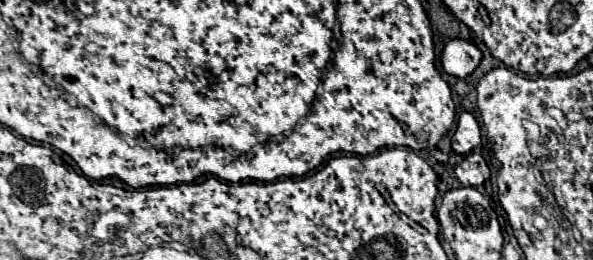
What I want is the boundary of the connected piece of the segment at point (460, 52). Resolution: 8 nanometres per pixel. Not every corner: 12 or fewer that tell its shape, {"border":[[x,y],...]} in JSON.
{"border":[[464,39],[448,41],[442,69],[454,77],[470,75],[482,51]]}

